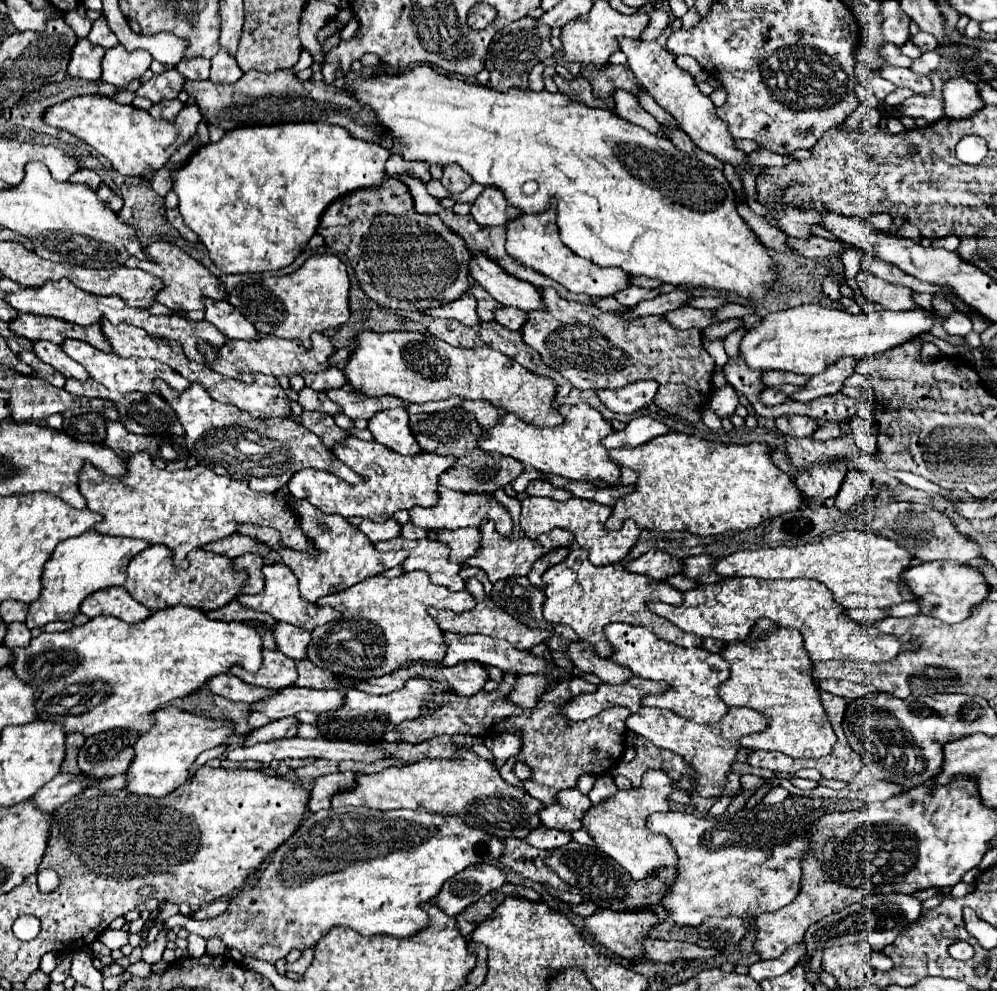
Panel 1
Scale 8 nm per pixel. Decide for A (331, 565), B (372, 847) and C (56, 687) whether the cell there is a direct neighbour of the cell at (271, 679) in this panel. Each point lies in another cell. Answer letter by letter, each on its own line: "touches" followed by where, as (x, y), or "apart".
A: apart
B: apart
C: touches (248, 671)

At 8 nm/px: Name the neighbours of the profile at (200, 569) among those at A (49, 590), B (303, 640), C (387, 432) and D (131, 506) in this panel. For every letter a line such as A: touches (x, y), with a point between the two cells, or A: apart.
A: touches (130, 561)
B: apart
C: apart
D: touches (173, 554)

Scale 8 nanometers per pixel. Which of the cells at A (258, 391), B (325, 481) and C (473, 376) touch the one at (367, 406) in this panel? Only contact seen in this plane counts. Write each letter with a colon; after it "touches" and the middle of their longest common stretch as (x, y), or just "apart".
A: apart
B: apart
C: touches (378, 396)

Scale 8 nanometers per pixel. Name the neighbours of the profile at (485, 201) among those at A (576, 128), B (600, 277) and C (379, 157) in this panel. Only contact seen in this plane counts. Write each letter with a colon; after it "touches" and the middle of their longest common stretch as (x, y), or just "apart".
A: touches (505, 198)
B: touches (513, 218)
C: apart

